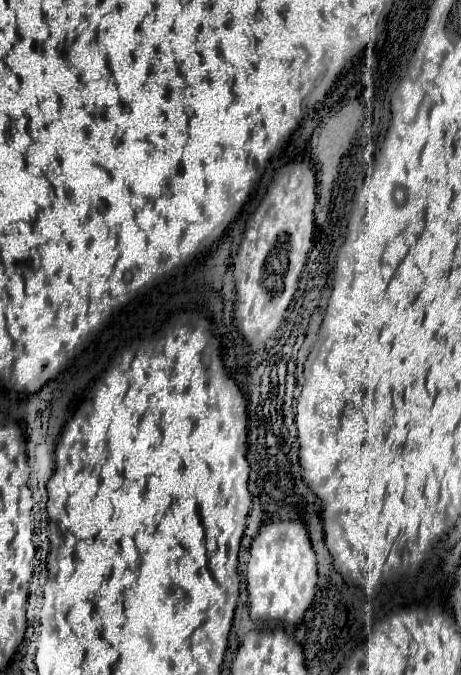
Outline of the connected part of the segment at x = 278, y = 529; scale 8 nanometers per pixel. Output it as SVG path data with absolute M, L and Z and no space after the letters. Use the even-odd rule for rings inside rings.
M268 522L260 528L250 546L248 566L248 608L256 620L288 620L298 624L314 600L318 568L310 546L308 530L302 522Z

